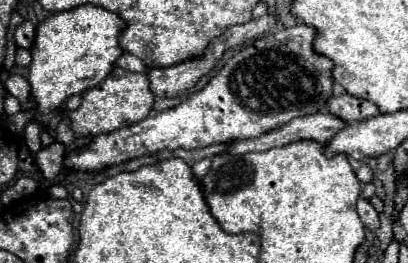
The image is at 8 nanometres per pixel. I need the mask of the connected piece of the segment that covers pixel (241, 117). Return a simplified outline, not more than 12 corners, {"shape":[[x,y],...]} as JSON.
{"shape":[[306,24],[234,52],[182,104],[66,156],[100,170],[256,138],[332,96]]}

